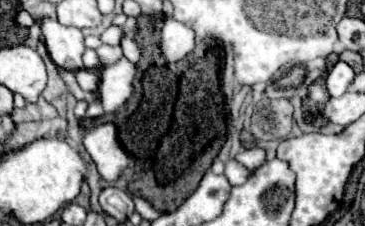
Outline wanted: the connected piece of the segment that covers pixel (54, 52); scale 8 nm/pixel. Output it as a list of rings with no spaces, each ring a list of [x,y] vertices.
[[[41,17],[37,19],[37,23],[41,27],[41,35],[53,63],[67,71],[81,69],[83,67],[81,57],[85,53],[83,33],[75,27],[65,27],[51,17]]]

